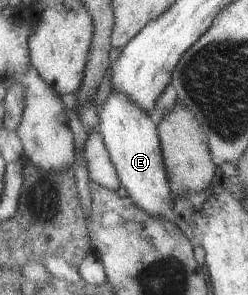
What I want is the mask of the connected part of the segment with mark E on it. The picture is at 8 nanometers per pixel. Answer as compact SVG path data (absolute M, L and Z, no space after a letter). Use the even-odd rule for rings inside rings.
M111 90L99 107L99 133L108 151L109 159L131 203L151 217L166 219L167 210L173 208L174 196L169 189L161 145L157 135L156 120L123 93Z

